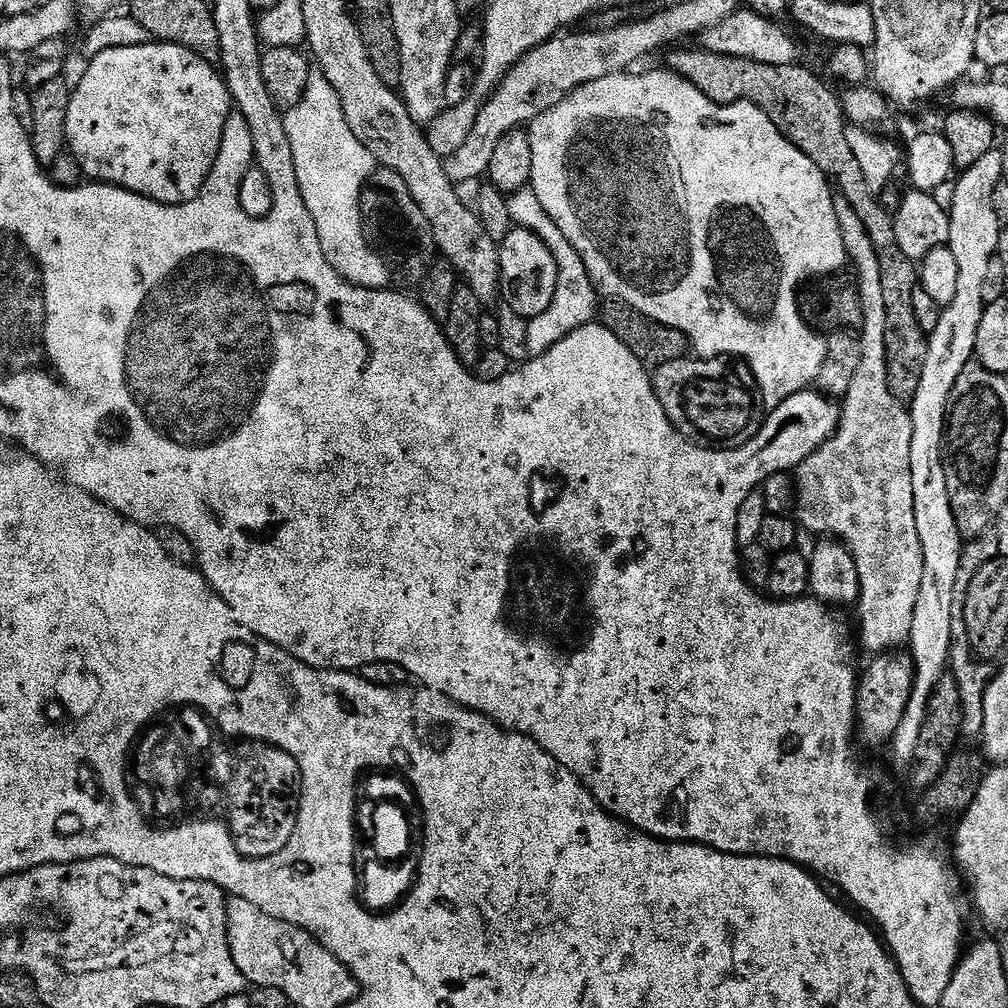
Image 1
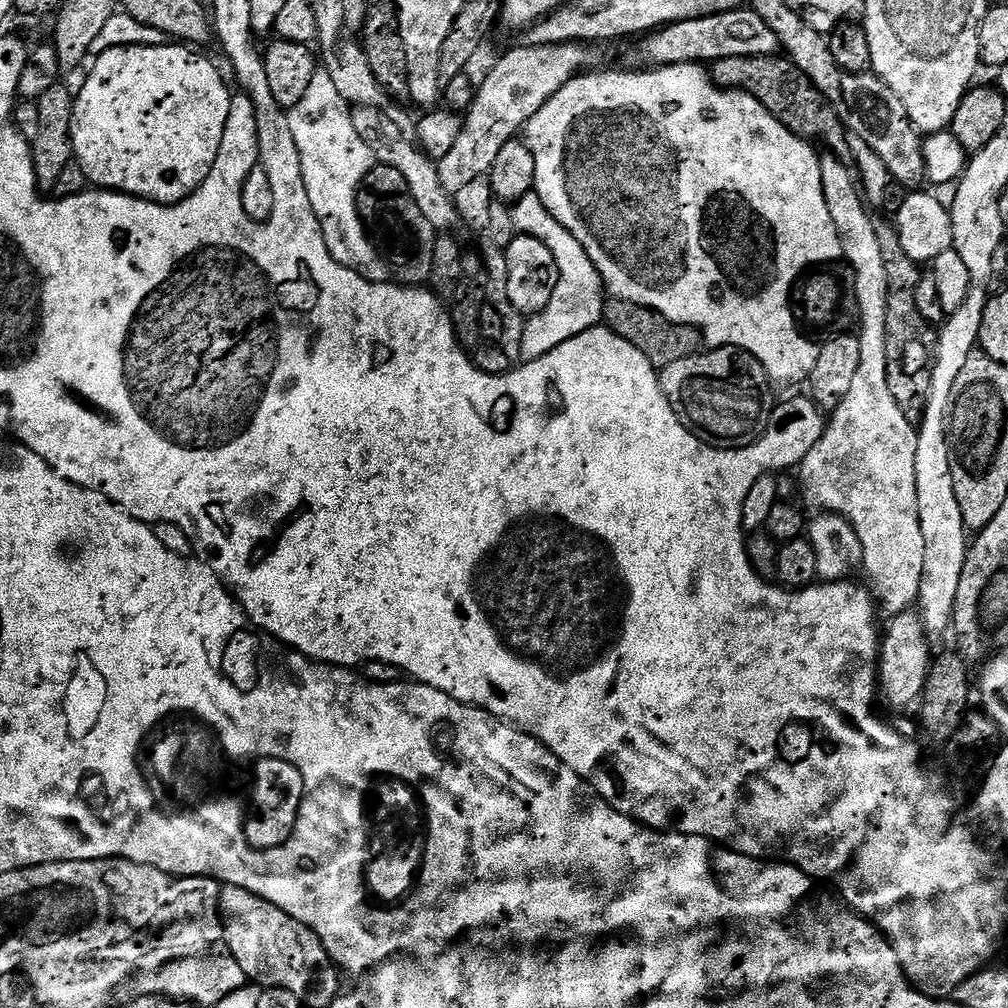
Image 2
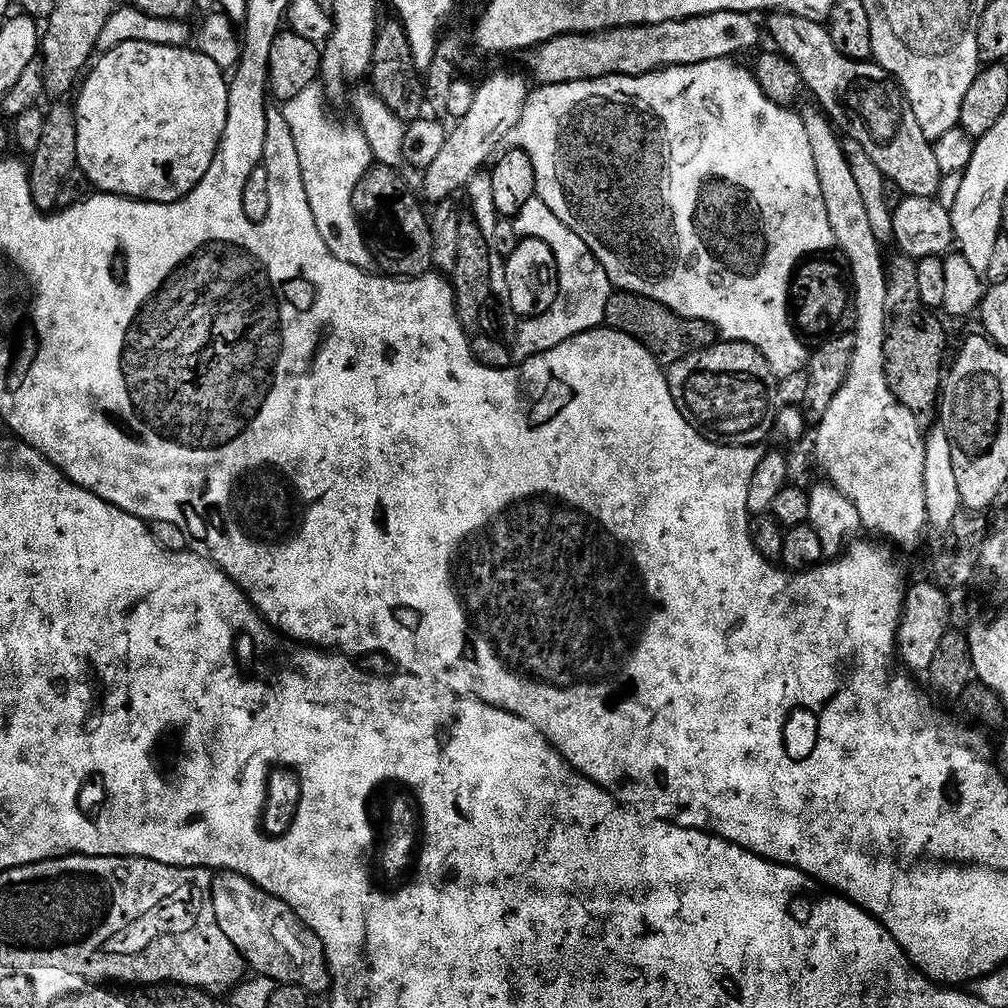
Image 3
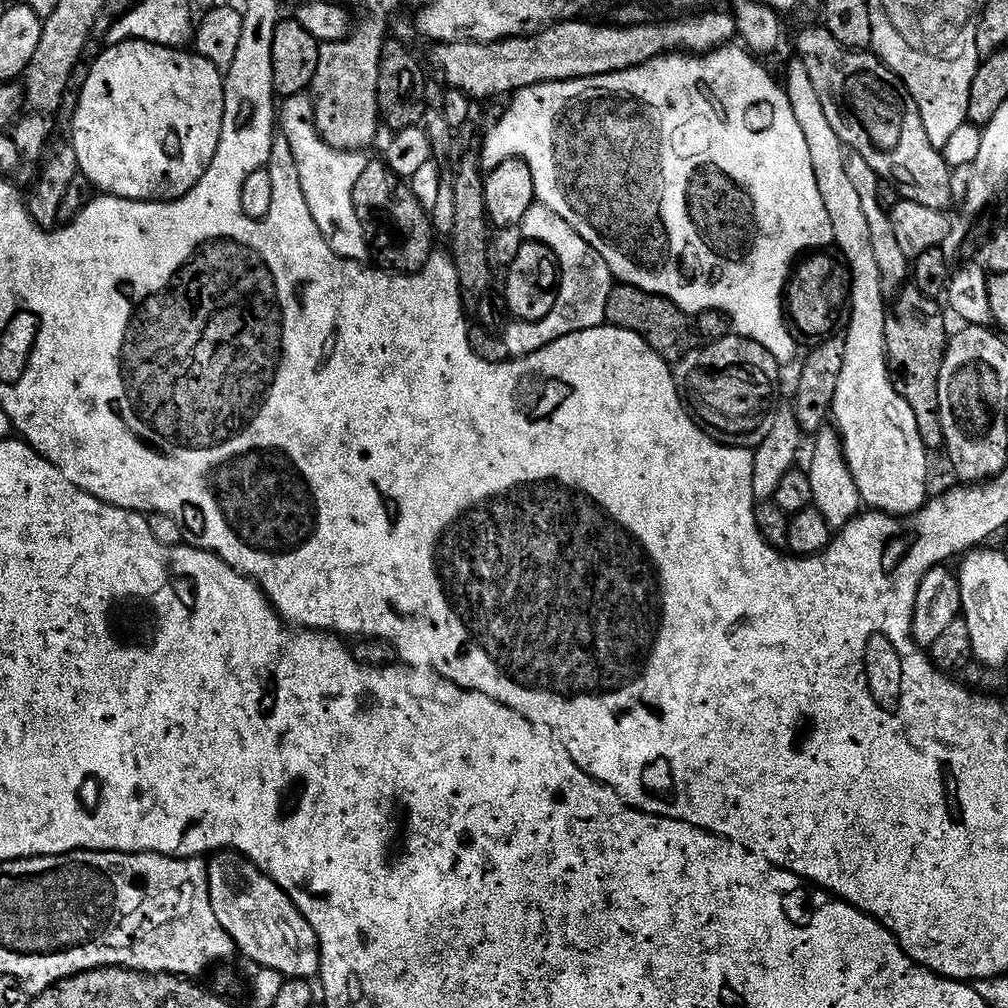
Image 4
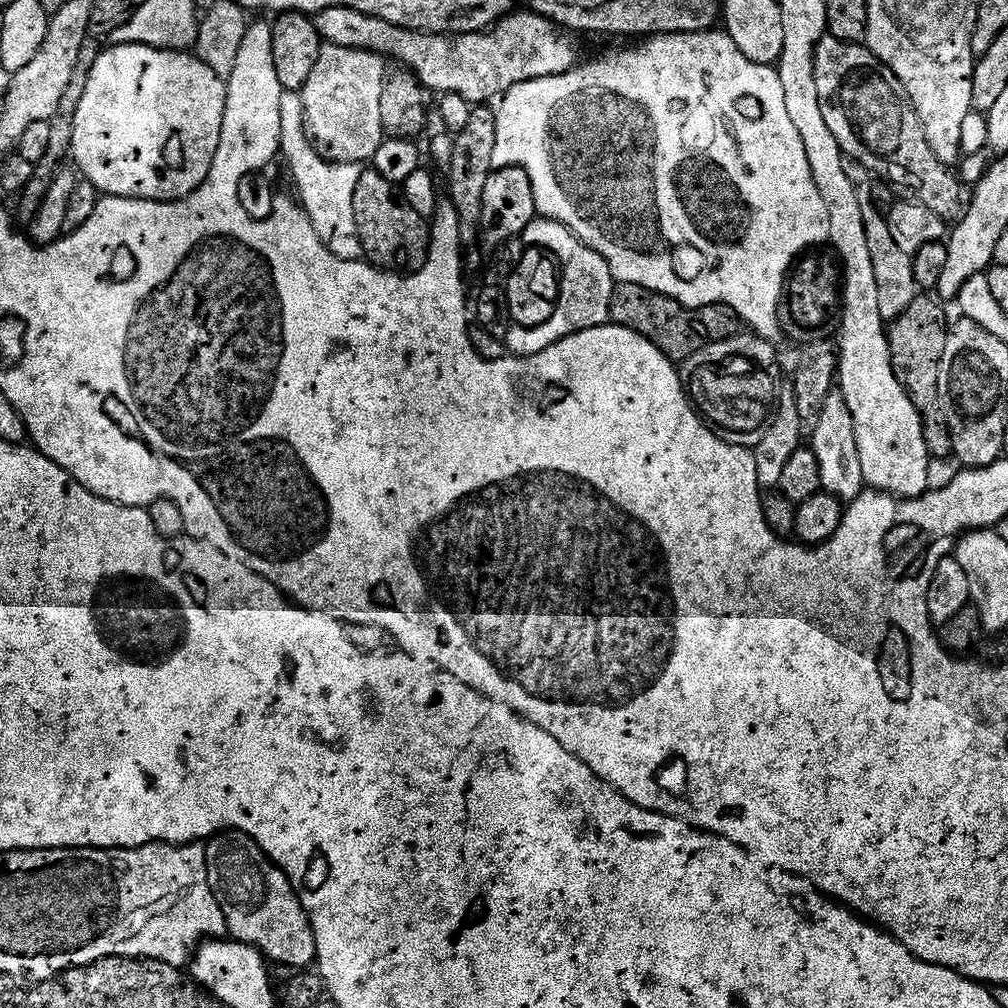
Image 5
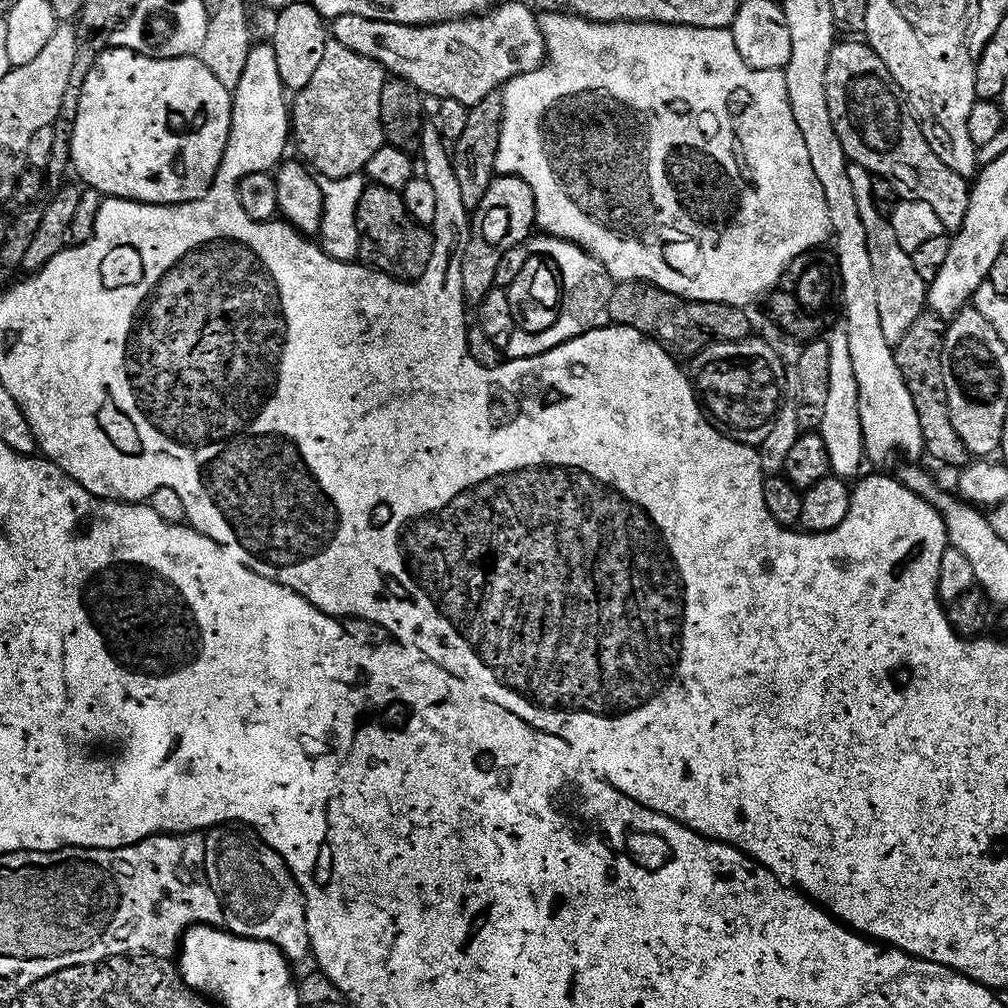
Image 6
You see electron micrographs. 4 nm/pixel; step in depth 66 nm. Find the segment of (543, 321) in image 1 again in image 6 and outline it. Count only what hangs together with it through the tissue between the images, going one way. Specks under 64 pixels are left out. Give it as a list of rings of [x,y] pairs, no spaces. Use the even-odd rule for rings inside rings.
[[[537,235],[531,241],[530,248],[535,255],[551,260],[556,265],[556,271],[560,273],[562,289],[560,317],[558,322],[554,322],[554,326],[550,326],[544,332],[531,333],[517,330],[510,338],[510,344],[506,349],[508,360],[524,360],[527,356],[540,356],[582,334],[606,328],[612,324],[610,294],[614,281],[612,275],[606,270],[606,266],[602,266],[602,262],[598,262],[584,248],[571,244],[568,240],[560,240],[557,236]]]

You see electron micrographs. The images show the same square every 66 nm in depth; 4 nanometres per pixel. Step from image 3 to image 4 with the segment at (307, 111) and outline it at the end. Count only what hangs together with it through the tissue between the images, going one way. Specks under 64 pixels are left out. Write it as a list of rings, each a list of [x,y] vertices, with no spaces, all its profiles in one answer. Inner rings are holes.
[[[308,94],[289,96],[279,105],[278,128],[289,140],[294,152],[302,191],[309,207],[308,216],[311,223],[318,226],[321,240],[344,260],[367,261],[370,256],[370,240],[366,235],[364,221],[356,213],[354,185],[358,183],[362,170],[366,170],[369,157],[364,152],[334,150],[334,146],[320,137],[316,121],[312,118],[312,98]]]

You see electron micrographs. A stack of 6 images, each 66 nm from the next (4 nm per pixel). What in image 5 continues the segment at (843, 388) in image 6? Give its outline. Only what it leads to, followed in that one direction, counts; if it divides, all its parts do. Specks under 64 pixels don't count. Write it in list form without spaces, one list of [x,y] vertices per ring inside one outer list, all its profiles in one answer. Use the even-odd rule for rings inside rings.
[[[834,390],[826,400],[818,427],[812,430],[810,446],[818,458],[822,475],[821,489],[836,499],[849,504],[865,491],[865,475],[862,474],[862,460],[858,453],[857,431],[850,408],[846,406],[844,394]]]

